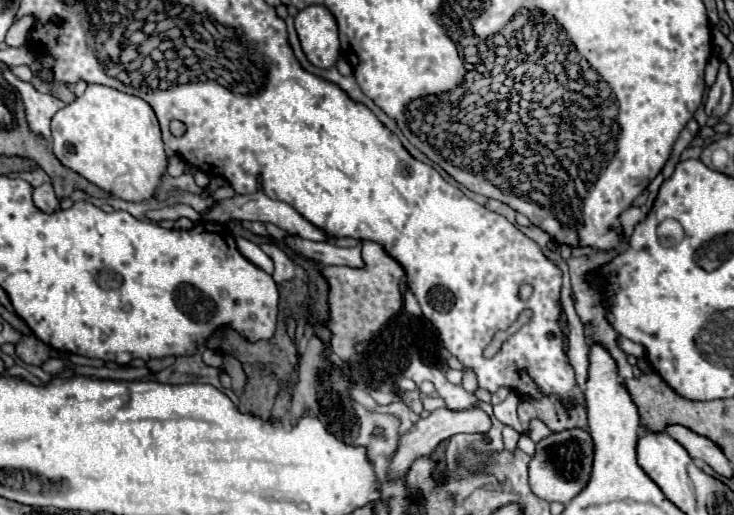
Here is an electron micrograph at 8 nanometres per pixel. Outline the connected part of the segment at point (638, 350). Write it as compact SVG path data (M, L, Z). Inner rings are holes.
M622 336L618 339L618 343L620 344L620 348L622 348L622 350L624 350L624 352L626 352L628 355L641 358L646 353L644 346L634 343Z

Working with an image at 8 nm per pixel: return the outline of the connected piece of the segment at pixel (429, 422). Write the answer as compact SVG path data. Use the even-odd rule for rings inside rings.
M438 408L428 418L420 418L420 422L410 432L404 434L400 450L390 464L390 474L392 476L402 476L408 470L408 466L412 464L412 460L416 460L418 456L424 456L424 454L432 454L442 440L446 440L446 438L450 438L458 432L486 432L488 428L490 428L490 420L478 408L470 410L470 412L450 412L446 408Z

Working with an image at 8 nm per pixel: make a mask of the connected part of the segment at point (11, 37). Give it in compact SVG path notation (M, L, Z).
M30 15L24 16L16 21L6 34L6 44L8 44L10 47L19 47L25 44L26 34L32 27L33 23L33 17Z

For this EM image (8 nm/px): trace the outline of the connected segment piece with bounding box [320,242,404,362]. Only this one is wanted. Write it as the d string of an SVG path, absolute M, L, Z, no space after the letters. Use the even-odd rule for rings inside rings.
M362 242L362 260L364 268L350 266L324 266L320 274L328 282L328 328L332 332L330 348L340 360L348 362L356 354L358 342L368 342L376 336L384 324L402 310L404 298L400 294L400 278L404 268L390 258L380 244Z

